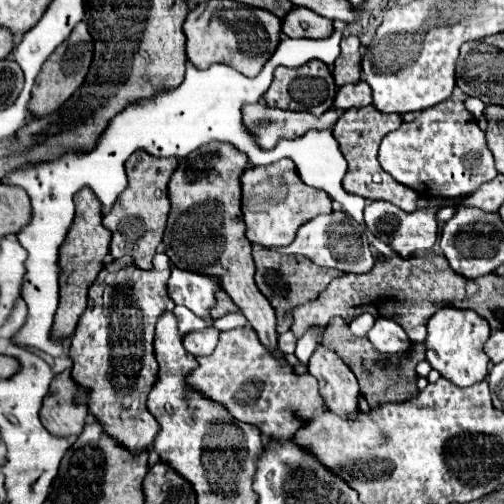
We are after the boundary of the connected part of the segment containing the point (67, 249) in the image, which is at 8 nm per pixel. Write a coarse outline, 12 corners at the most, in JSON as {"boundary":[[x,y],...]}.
{"boundary":[[91,188],[75,194],[61,246],[61,298],[53,336],[75,332],[87,290],[109,254]]}

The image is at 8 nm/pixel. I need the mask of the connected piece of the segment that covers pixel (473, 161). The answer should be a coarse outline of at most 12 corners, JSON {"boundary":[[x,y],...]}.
{"boundary":[[463,100],[389,132],[379,164],[429,198],[499,172]]}

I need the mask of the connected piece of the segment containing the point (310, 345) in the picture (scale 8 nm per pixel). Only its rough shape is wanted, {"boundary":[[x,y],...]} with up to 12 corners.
{"boundary":[[319,326],[311,328],[299,338],[295,356],[303,364],[323,340]]}

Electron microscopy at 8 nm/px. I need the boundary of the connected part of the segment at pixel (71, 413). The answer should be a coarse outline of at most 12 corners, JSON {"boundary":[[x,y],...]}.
{"boundary":[[71,370],[53,378],[41,422],[55,436],[79,436],[89,408]]}

